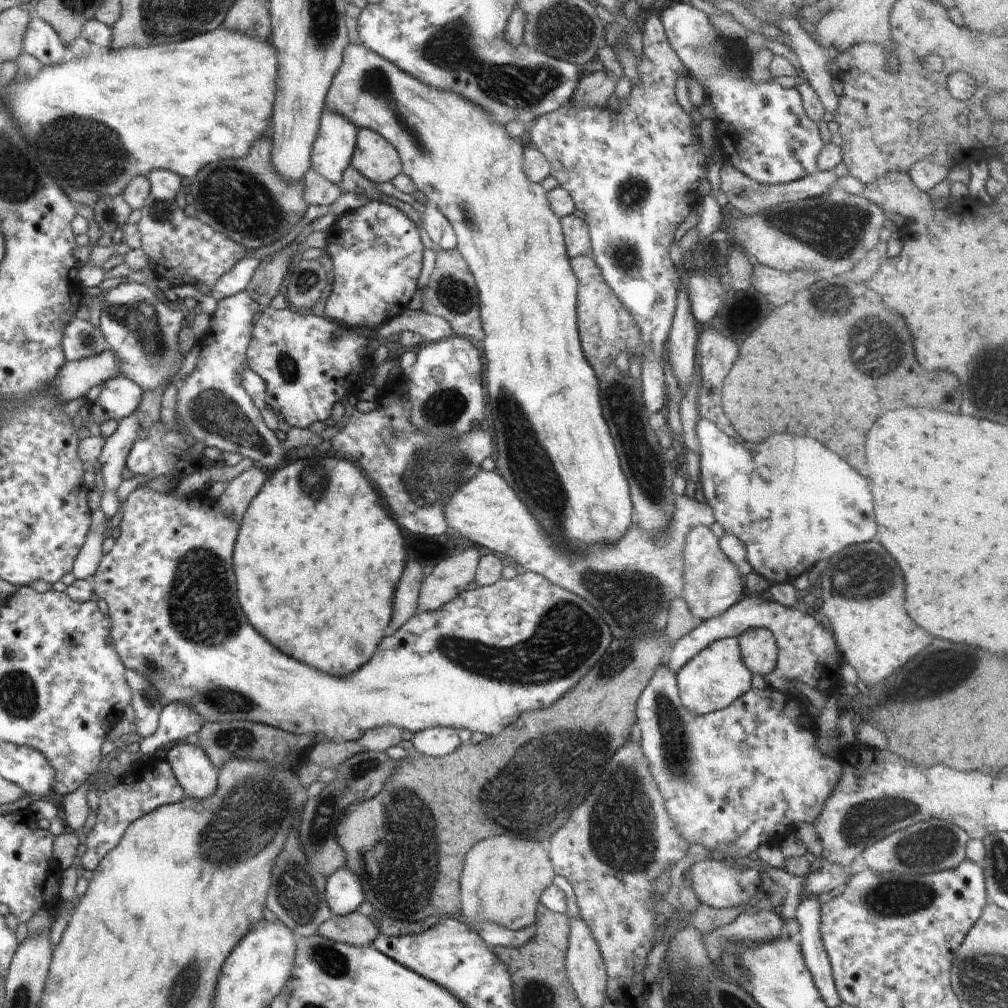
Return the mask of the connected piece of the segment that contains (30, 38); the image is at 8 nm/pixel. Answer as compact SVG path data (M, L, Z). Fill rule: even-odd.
M32 16L25 35L25 52L34 56L42 65L62 64L70 55L68 47L57 32L42 18Z

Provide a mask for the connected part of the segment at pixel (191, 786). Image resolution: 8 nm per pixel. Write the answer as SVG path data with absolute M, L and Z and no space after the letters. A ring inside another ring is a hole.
M182 742L168 752L166 760L172 766L186 799L206 800L216 792L218 771L200 746Z

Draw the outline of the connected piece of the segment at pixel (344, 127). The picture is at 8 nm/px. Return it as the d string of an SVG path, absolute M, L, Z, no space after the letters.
M323 108L311 153L312 168L329 182L338 184L344 170L351 166L357 135L357 127L350 120Z

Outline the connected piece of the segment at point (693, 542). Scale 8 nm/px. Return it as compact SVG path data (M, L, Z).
M707 526L693 527L688 533L682 556L685 560L683 600L700 622L724 614L747 593L741 572L724 554L719 538Z

